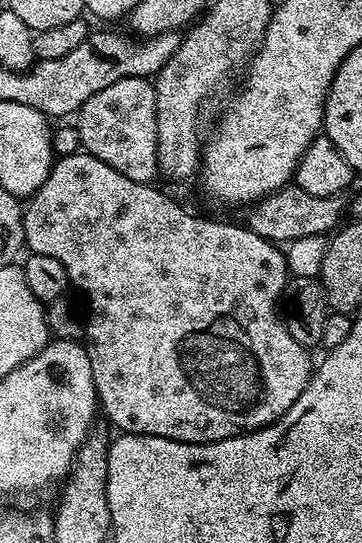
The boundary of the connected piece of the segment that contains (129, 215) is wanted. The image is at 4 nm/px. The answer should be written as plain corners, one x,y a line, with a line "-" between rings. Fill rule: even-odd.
76,153
73,155
65,155
56,158
49,177
45,181
45,185
41,185
41,189
37,189
37,193
30,196
26,200
23,209
23,241
26,250
32,255
48,255
49,257
57,257
57,261
61,261
61,265
65,265
65,273
67,274
67,282
72,288
75,287
81,294
87,298
87,319
85,315
85,346
87,348
87,356
89,357
89,365
93,369
93,385
97,396
98,406
107,414
107,419
115,427
120,427
120,432
128,435
152,435
153,437
165,437
173,441
181,441
182,443
216,443
217,441
225,441
232,439
238,435
248,435
250,431
260,431
263,427
268,427
271,423
277,422
279,418
291,408
293,401
297,401
297,397
301,397
301,393
307,387
313,374
313,359
309,356
308,348
302,347
297,341
293,341
293,337
289,333
287,326
283,324
281,318
281,300
283,290
287,287
289,272
287,269
286,254
271,240
261,237
257,233
253,233
246,225
234,227
231,223
217,223
213,219
202,219
199,215
190,215
181,204
175,199
170,199
163,191
158,191
158,186
138,183
137,181
129,181
129,177
125,177
125,173
117,173
117,169
113,169
113,165
109,165
105,161
101,161
97,157
86,153

